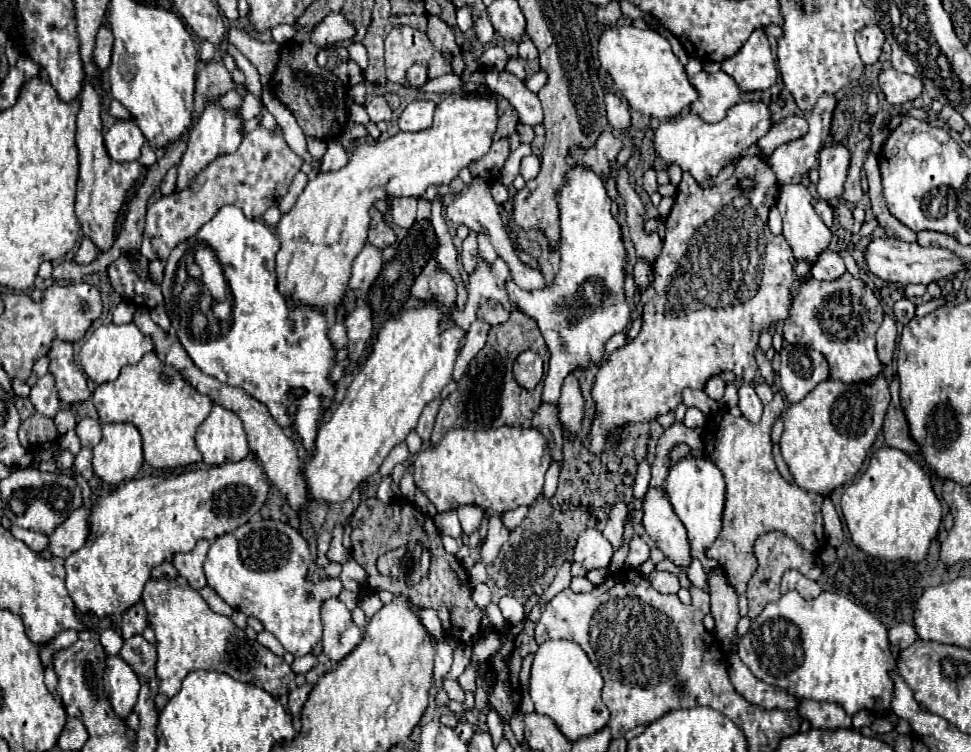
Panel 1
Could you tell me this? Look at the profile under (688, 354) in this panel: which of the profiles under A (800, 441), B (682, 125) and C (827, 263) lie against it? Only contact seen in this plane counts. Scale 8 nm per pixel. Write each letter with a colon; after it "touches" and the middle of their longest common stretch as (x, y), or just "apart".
A: apart
B: touches (692, 176)
C: apart

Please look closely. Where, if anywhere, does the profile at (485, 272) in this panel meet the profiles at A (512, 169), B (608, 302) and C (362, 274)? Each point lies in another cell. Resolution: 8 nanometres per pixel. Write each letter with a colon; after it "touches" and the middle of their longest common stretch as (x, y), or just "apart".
A: apart
B: touches (511, 297)
C: apart

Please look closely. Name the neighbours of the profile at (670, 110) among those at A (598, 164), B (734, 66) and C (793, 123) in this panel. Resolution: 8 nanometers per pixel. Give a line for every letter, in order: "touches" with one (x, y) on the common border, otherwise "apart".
A: apart
B: apart
C: apart

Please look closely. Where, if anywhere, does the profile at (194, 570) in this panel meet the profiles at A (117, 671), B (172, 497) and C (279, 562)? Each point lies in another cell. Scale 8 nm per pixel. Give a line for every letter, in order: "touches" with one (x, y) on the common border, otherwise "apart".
A: apart
B: touches (192, 549)
C: touches (203, 563)

